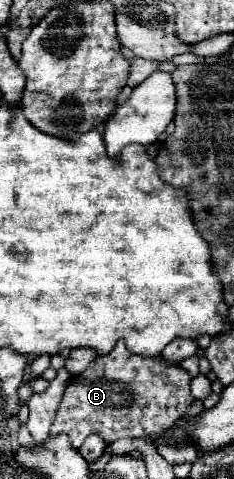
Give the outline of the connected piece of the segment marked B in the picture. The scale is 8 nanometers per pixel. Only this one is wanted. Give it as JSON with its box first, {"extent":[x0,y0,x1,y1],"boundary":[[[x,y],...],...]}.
{"extent":[49,342,193,448],"boundary":[[[117,342],[109,354],[95,358],[85,374],[71,376],[49,434],[69,434],[75,448],[89,434],[99,434],[107,444],[119,438],[159,438],[187,414],[193,402],[189,384],[187,370],[133,354],[125,342]]]}

